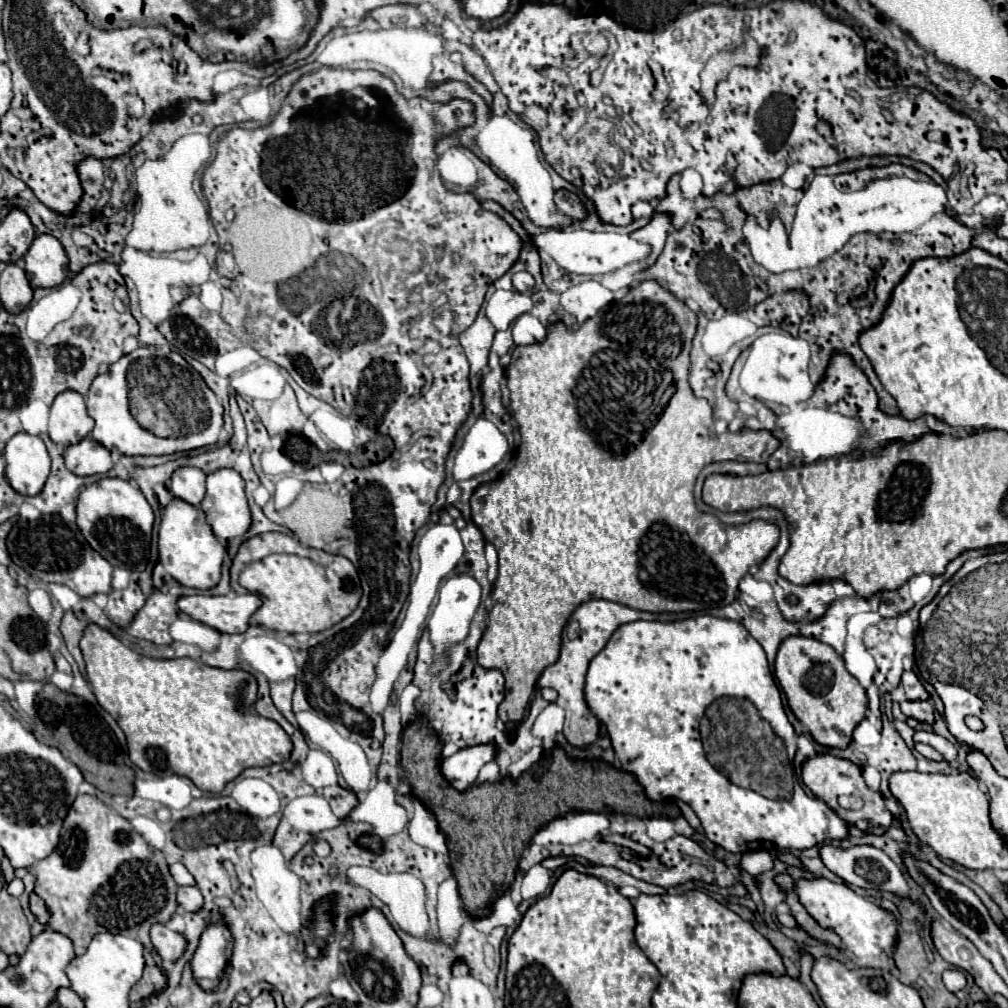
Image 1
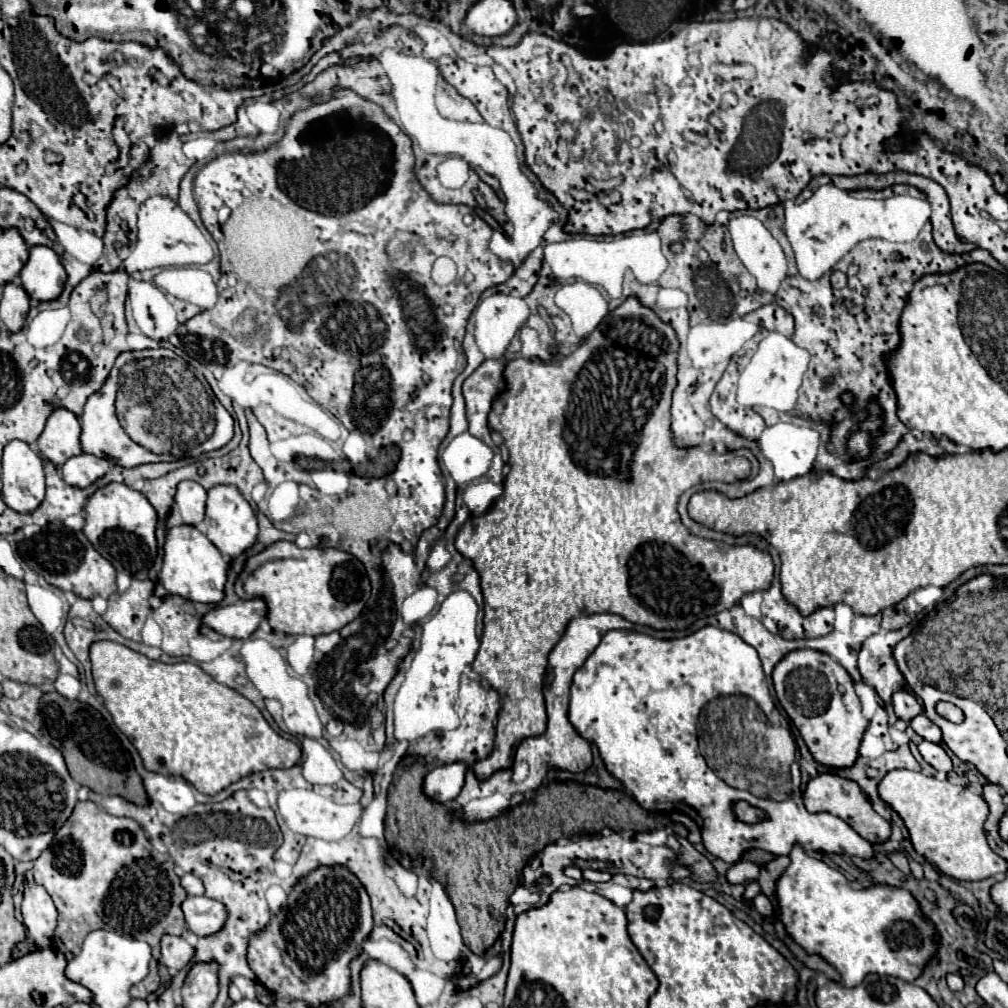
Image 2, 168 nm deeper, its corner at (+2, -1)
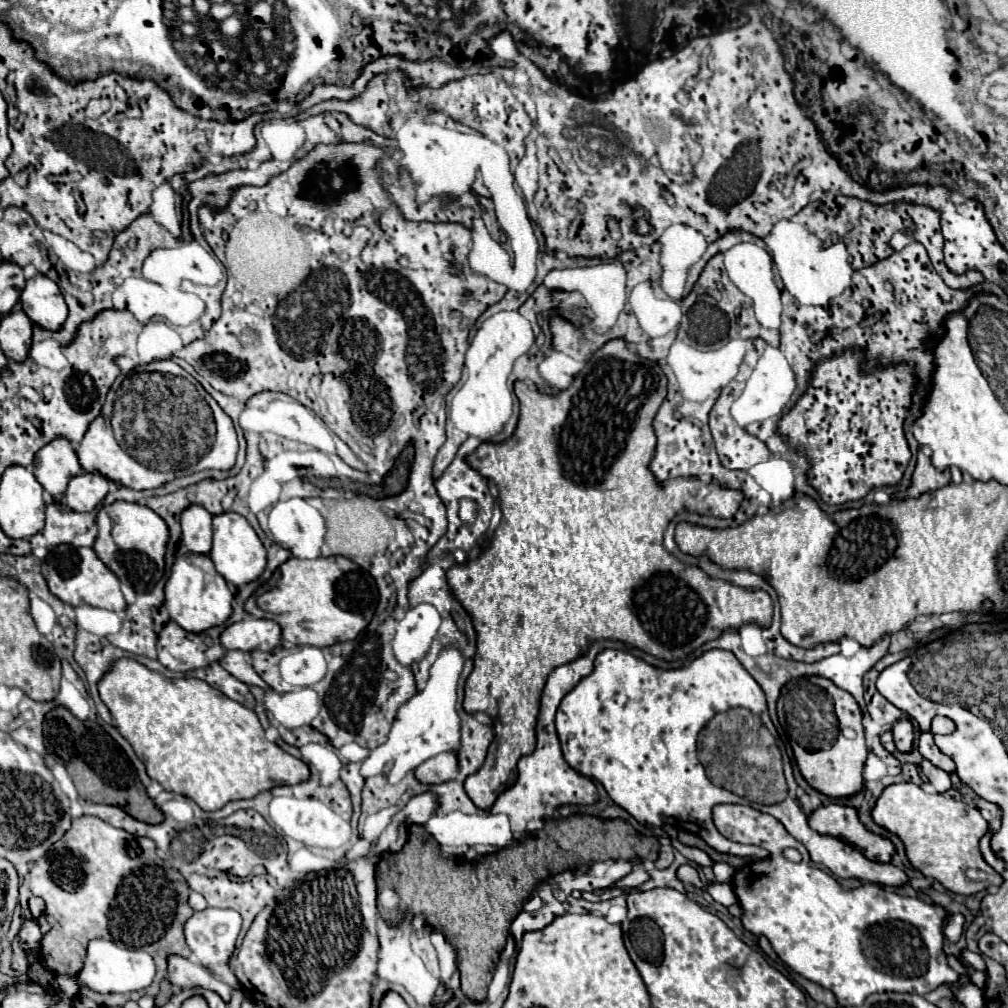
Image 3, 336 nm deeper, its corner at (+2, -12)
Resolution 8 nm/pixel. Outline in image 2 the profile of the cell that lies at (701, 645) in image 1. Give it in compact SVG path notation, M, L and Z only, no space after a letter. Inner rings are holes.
M703 627L693 635L663 641L643 633L609 631L603 635L601 643L591 653L591 657L573 675L571 697L569 697L569 723L585 741L597 745L607 771L633 793L635 801L645 811L651 813L679 811L689 815L701 829L705 849L711 855L723 859L725 863L737 863L747 849L765 849L777 857L789 855L793 843L801 843L805 851L853 855L861 859L875 857L873 845L861 839L861 835L857 835L843 819L837 819L835 815L829 813L809 813L801 801L799 787L793 791L793 795L787 801L781 803L771 799L759 799L753 797L749 791L739 791L735 787L729 787L707 767L697 745L697 719L699 719L699 711L719 695L747 695L757 701L757 705L767 715L769 723L779 723L787 727L785 717L777 711L769 695L769 687L757 651L735 633L717 627ZM737 799L745 799L751 805L765 809L767 819L755 825L745 825L737 821L731 809L731 803Z

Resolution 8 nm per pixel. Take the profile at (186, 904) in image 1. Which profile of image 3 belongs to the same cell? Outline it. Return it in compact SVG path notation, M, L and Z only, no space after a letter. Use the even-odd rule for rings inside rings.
M205 908L201 912L195 912L187 922L185 922L185 938L187 938L187 946L191 948L193 956L207 966L213 974L217 974L219 978L223 978L223 982L227 982L231 988L241 988L239 980L235 978L233 970L229 968L229 960L231 954L235 950L235 940L237 934L241 930L241 916L235 910L221 910L221 908Z

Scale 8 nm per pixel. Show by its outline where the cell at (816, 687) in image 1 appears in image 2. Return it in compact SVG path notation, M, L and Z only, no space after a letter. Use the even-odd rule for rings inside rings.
M799 649L791 651L775 667L773 683L779 703L801 733L813 759L825 767L851 767L859 755L859 743L869 721L861 713L861 703L849 673L825 653Z

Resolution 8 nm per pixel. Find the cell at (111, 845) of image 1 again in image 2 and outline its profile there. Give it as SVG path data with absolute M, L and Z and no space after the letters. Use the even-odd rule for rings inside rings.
M79 801L65 821L65 825L55 833L51 849L43 851L33 861L33 875L35 883L43 885L45 891L51 895L59 919L55 929L53 945L63 951L67 957L75 957L81 951L83 939L93 929L109 929L121 935L129 935L141 941L147 941L153 949L153 961L149 975L131 987L131 997L147 997L159 987L157 975L157 961L159 961L159 941L163 935L181 935L187 925L183 919L181 903L185 901L187 893L179 883L179 877L173 871L173 859L165 853L159 853L151 847L145 831L135 819L129 817L115 817L101 811L93 801Z

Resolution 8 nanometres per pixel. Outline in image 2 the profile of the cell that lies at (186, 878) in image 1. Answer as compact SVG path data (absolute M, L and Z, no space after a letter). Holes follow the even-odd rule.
M185 873L185 875L181 877L181 885L183 885L183 889L185 889L189 895L203 895L203 893L205 893L205 887L203 887L201 879L197 879L195 875Z

